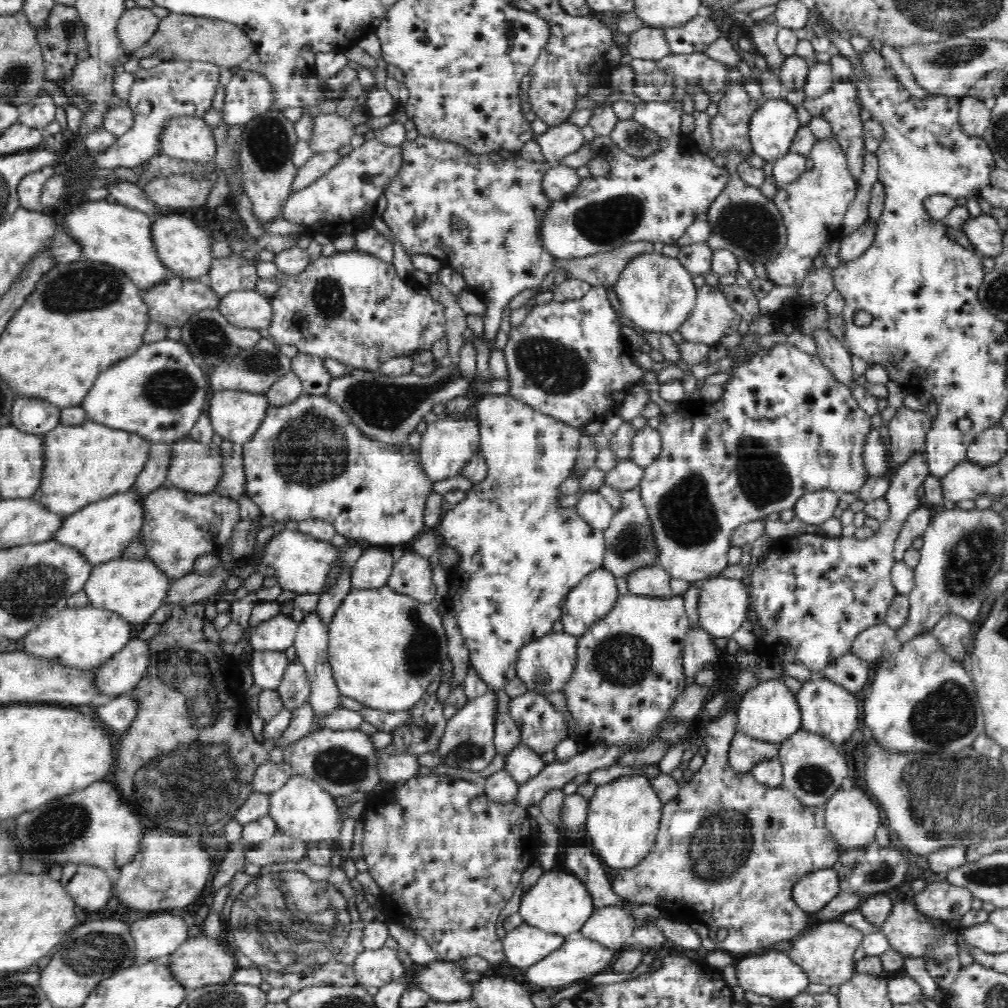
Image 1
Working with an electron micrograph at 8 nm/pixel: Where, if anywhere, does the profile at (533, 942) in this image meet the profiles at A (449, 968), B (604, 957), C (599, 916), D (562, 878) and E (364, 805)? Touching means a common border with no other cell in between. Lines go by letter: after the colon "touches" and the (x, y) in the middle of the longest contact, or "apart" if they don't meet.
A: apart
B: touches (546, 955)
C: apart
D: touches (544, 930)
E: touches (502, 950)

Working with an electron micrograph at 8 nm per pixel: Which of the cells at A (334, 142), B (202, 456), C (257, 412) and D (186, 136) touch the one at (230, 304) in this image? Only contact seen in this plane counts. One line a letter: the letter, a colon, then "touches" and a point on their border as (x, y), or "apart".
A: apart
B: apart
C: apart
D: apart

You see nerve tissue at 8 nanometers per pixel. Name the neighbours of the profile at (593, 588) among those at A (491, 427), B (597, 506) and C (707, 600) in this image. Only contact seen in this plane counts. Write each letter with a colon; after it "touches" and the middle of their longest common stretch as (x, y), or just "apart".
A: touches (572, 587)
B: apart
C: apart

